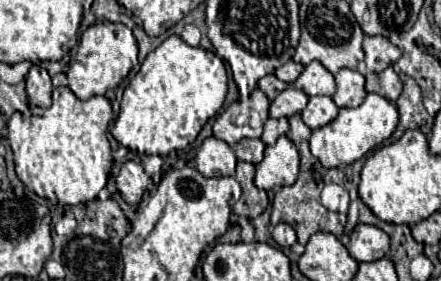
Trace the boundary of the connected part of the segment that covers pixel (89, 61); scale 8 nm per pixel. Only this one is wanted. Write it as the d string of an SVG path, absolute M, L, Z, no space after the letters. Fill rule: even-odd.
M96 22L82 36L76 58L70 62L66 72L70 90L80 98L88 100L98 94L106 94L110 88L116 88L122 78L128 76L134 62L138 62L138 44L128 26L122 22Z

